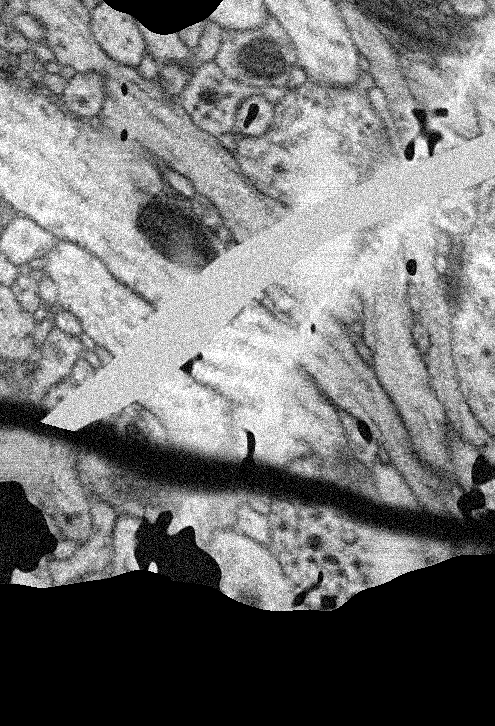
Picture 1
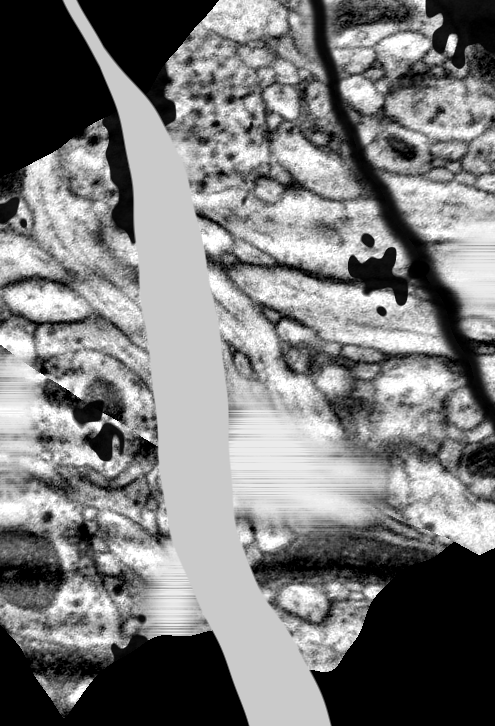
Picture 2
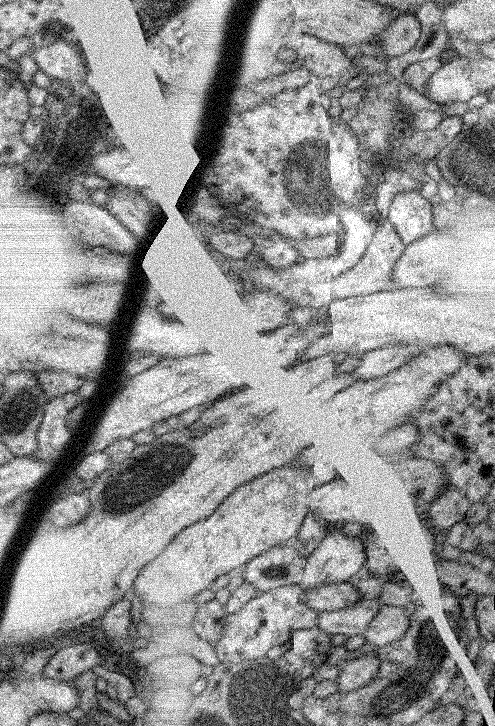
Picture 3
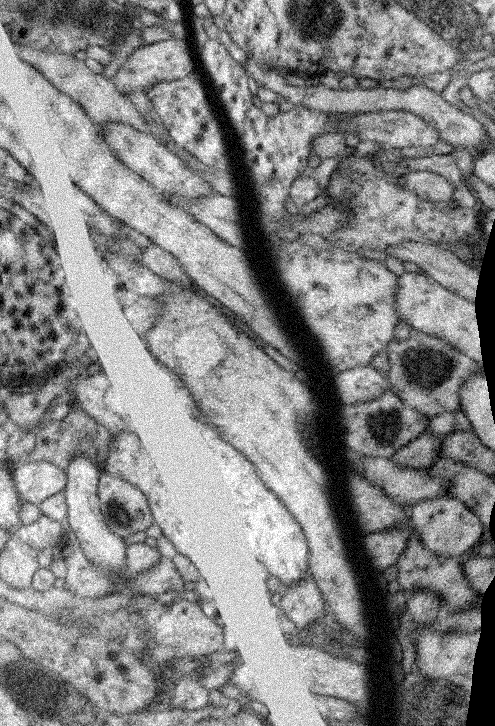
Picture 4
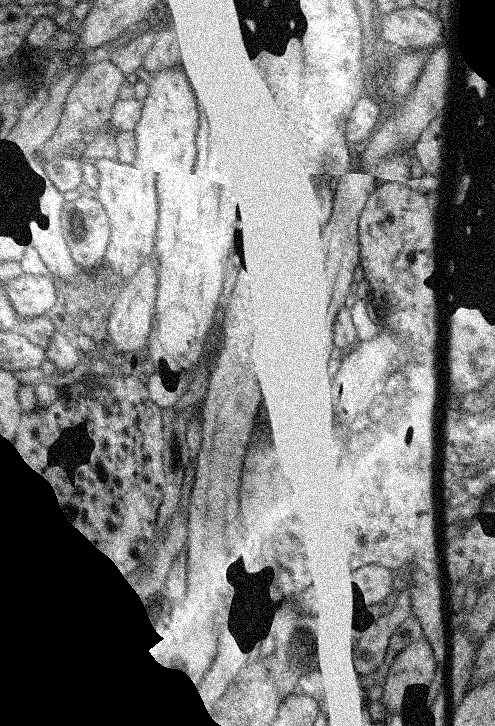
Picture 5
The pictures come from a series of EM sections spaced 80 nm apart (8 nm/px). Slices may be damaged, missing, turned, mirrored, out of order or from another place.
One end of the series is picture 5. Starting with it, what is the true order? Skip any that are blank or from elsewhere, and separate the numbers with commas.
5, 4, 1, 2, 3

